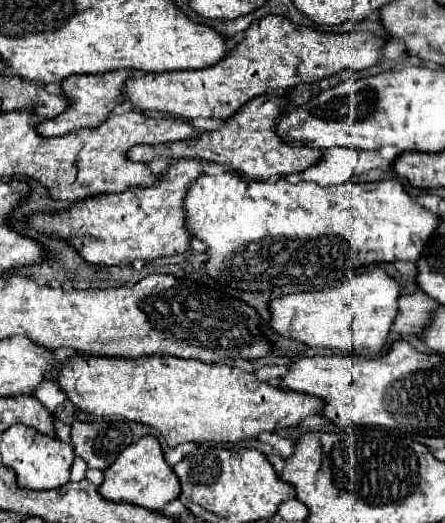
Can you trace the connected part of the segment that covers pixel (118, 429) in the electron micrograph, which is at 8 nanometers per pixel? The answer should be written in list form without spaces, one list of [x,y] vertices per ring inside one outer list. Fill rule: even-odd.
[[[123,419],[101,423],[73,421],[71,425],[71,445],[75,455],[85,459],[89,467],[107,469],[131,443],[131,427]]]

